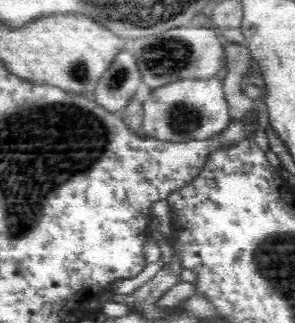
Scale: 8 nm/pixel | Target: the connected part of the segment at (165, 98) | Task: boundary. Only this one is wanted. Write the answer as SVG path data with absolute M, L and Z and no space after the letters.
M215 75L175 81L142 94L144 105L141 129L150 138L172 143L205 140L226 131L227 125L231 122L230 111L224 98L223 81Z

